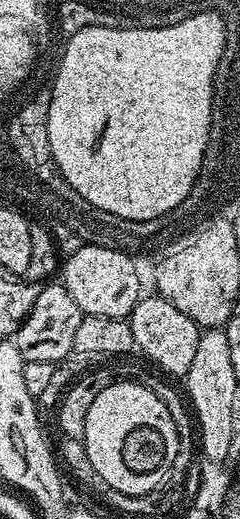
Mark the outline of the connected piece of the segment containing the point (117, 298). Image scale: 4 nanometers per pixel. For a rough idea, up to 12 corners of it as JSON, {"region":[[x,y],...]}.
{"region":[[85,249],[64,258],[65,290],[86,317],[125,319],[133,265]]}

